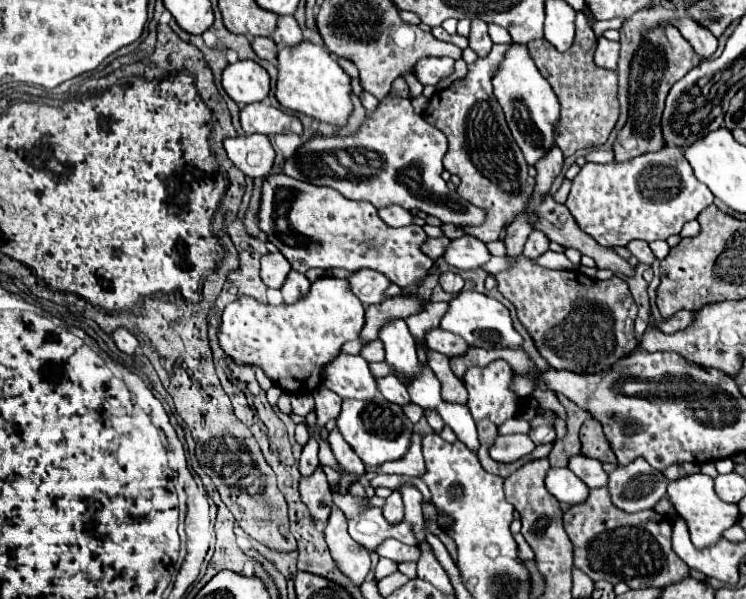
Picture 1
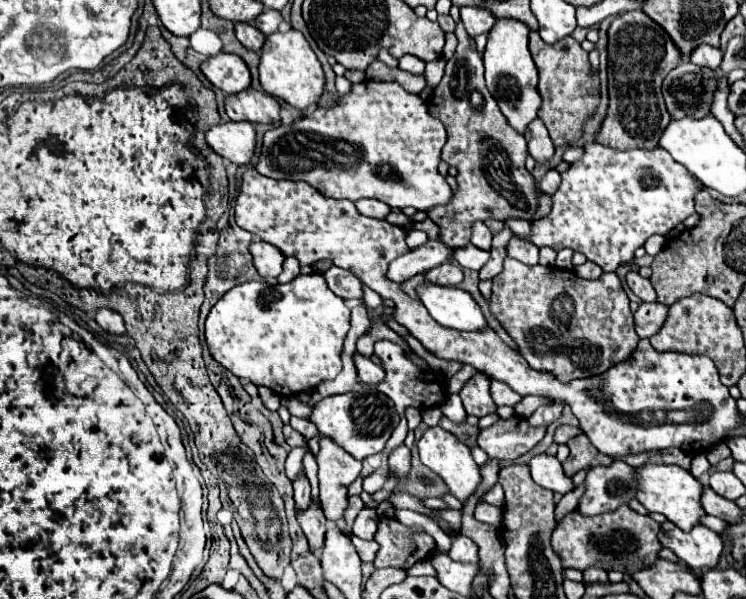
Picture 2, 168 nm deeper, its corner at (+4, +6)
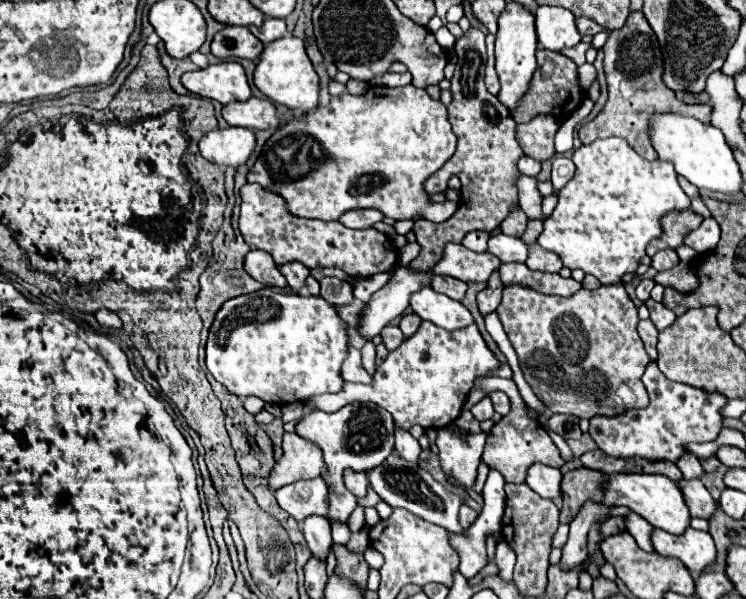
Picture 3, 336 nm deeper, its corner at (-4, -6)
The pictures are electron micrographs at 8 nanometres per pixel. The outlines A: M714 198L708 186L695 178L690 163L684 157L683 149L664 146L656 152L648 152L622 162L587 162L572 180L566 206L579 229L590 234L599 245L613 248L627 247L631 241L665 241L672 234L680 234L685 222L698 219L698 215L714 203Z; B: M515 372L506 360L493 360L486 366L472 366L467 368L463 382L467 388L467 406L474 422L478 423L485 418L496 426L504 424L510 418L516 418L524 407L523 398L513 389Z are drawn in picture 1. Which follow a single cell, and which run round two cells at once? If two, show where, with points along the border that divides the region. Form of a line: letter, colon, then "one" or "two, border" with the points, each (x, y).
A: one
B: one

